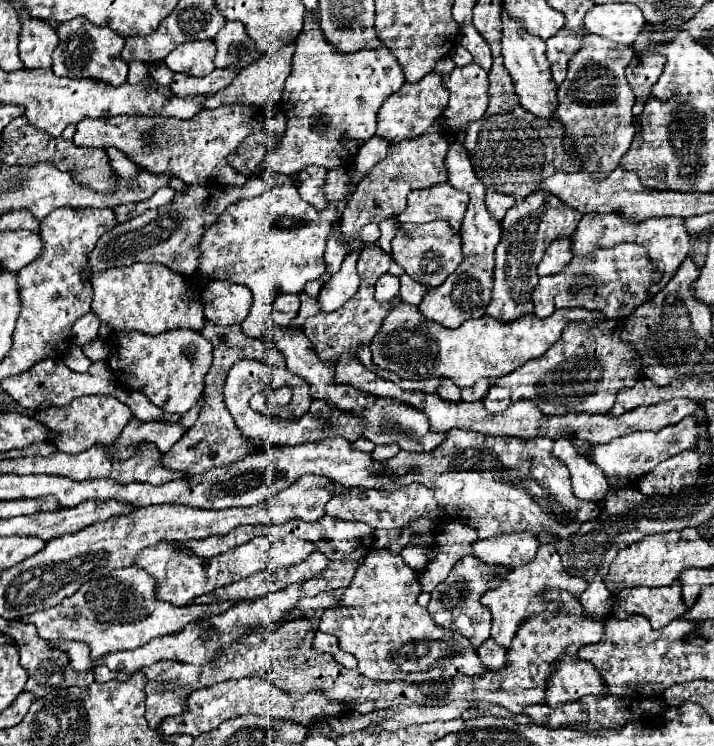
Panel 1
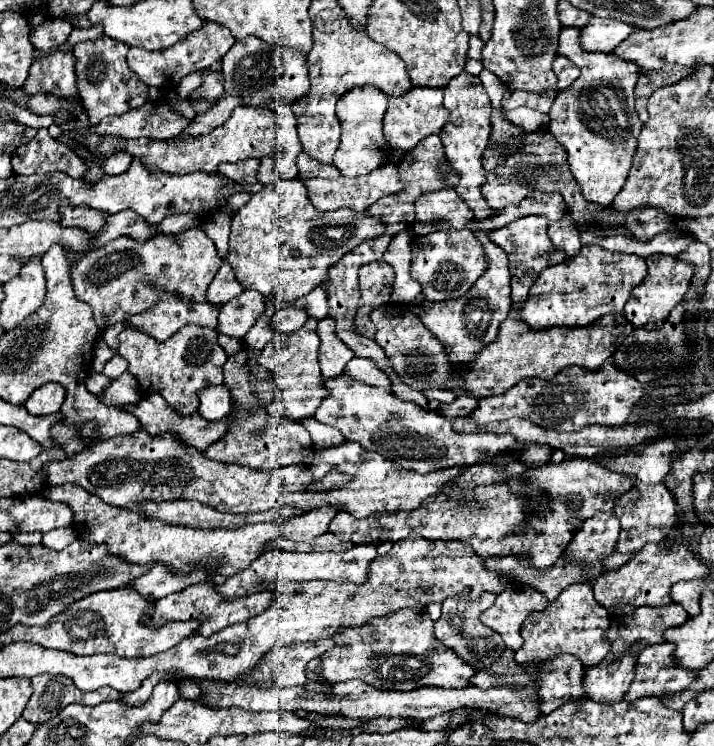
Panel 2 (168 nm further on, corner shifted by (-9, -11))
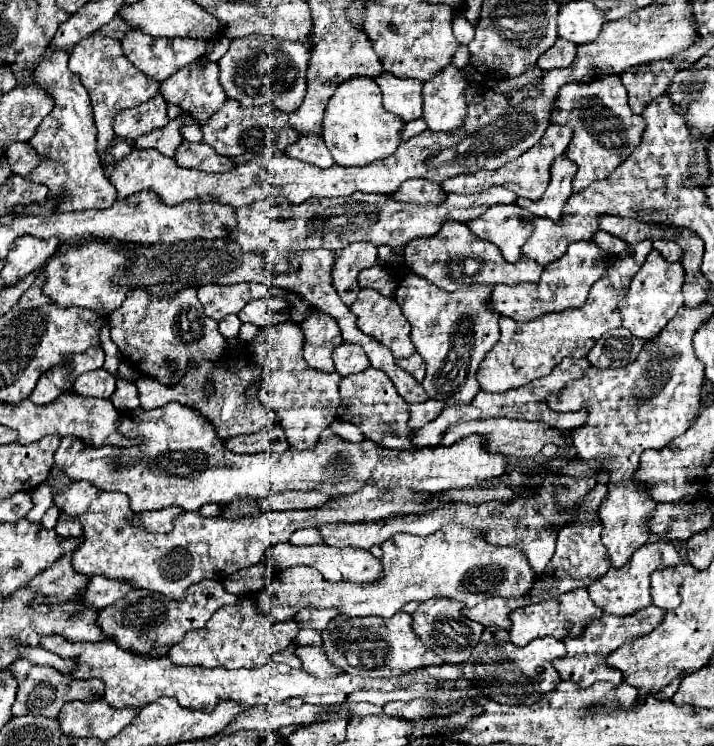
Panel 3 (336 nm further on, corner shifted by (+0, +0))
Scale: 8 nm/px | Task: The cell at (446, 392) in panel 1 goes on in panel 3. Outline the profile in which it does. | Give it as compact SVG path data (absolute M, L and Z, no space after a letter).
M412 354L408 358L402 358L402 360L396 360L396 364L400 368L404 368L406 372L414 374L416 380L422 380L424 378L424 360L418 356L418 354Z

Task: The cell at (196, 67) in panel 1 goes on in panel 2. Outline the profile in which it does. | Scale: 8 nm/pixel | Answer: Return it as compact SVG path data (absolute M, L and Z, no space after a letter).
M207 71L207 73L203 73L203 83L191 95L191 99L217 101L219 97L223 97L223 73L221 71Z

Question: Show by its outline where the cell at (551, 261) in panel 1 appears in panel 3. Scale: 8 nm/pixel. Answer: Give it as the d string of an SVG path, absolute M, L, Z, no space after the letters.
M566 154L556 158L550 166L550 186L548 186L546 194L536 202L520 200L516 204L534 212L536 216L546 216L546 218L558 222L560 214L562 214L562 208L572 194L572 180L574 180L576 172L578 172L576 164L570 162L566 158Z

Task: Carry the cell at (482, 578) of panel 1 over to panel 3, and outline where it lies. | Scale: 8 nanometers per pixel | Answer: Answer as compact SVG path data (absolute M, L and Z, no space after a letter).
M434 598L434 600L422 602L412 614L414 634L422 640L422 644L426 644L426 648L430 648L440 660L448 664L462 664L464 660L468 660L484 632L482 624L468 620L466 616L462 616L460 610L462 610L462 604L458 604L456 600Z

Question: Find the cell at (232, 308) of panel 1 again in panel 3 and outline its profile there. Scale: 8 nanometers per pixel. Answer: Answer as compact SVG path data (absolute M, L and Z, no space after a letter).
M226 316L222 322L220 322L220 334L226 338L226 340L232 340L232 338L238 338L238 332L240 332L240 326L242 322L238 320L238 316Z

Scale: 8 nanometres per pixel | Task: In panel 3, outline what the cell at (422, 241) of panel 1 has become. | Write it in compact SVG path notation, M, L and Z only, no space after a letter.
M462 222L444 224L436 236L412 240L410 244L406 244L404 250L406 250L406 266L414 274L426 278L428 282L448 292L454 292L470 284L522 284L522 282L538 284L544 272L544 266L526 256L522 256L522 260L514 264L506 262L500 250L492 242L474 238L472 232Z

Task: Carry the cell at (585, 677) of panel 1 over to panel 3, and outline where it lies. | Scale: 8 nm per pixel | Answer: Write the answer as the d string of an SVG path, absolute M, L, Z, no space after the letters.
M484 628L482 640L478 648L474 648L474 656L462 664L438 664L424 668L434 680L470 680L476 688L484 692L484 696L500 702L500 704L534 704L542 698L542 694L554 690L560 678L552 666L552 660L564 656L564 642L544 636L532 640L524 648L516 648L510 642L506 630L500 628Z

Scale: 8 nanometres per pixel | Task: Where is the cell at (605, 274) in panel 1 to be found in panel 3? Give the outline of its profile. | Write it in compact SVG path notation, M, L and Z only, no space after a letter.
M574 242L570 244L568 252L546 266L540 284L516 284L516 286L494 286L490 294L490 306L500 316L514 318L518 322L530 322L546 312L562 312L566 308L580 308L586 298L590 286L602 276L602 270L608 264L602 260L602 250L596 246L596 242Z

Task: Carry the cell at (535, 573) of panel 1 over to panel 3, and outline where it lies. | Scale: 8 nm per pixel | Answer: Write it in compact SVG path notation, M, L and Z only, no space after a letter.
M494 596L494 598L488 598L484 602L480 602L478 606L474 608L464 608L464 614L482 624L482 626L498 626L498 628L504 628L508 630L510 628L510 612L516 610L516 608L522 608L522 606L528 606L528 596L522 596L522 598L500 598L500 596Z

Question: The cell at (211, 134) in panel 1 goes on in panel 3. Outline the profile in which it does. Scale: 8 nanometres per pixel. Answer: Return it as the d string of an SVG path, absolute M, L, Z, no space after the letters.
M226 100L222 110L218 110L206 126L202 126L204 132L204 142L210 144L218 154L222 156L240 156L246 152L252 154L262 154L264 148L276 144L276 152L284 152L286 146L294 144L300 134L294 132L288 124L288 114L280 112L274 106L252 106L252 108L242 108L236 100Z

